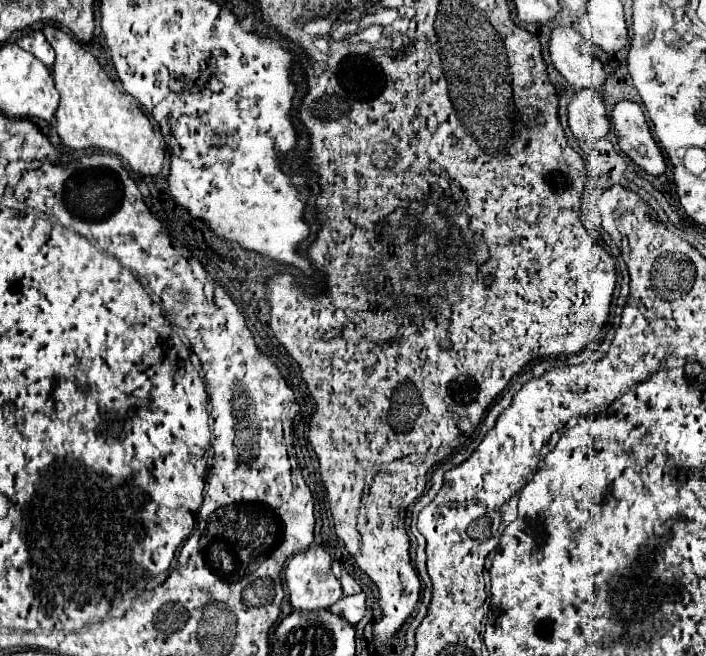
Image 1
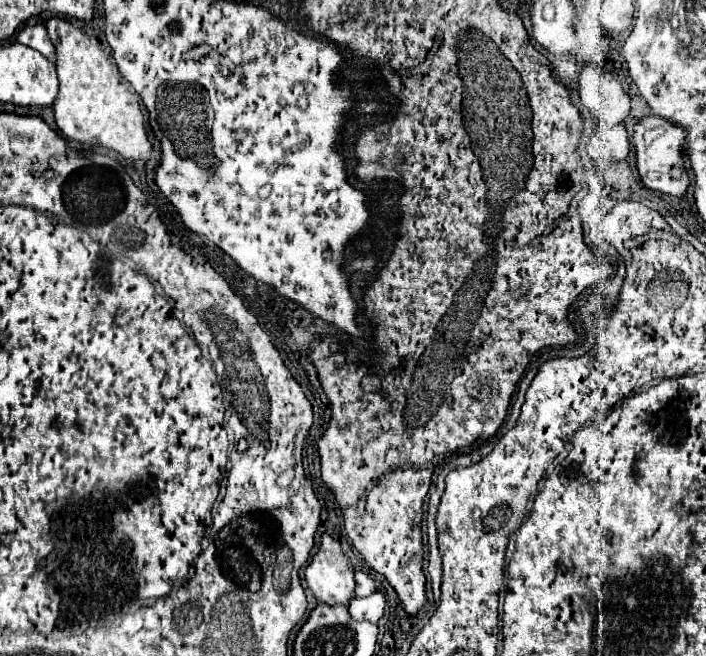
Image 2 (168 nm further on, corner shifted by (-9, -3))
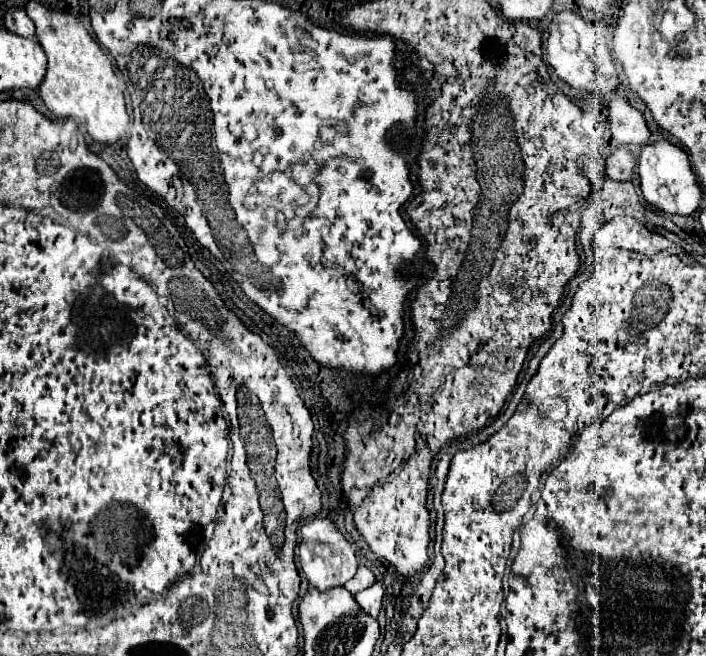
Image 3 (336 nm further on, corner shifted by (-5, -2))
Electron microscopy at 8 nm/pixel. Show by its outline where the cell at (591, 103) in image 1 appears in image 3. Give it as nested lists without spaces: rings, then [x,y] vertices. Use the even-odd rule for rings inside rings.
[[[618,146],[614,148],[608,158],[606,158],[606,174],[612,178],[612,180],[632,180],[632,174],[634,174],[634,156],[632,152],[624,146]]]

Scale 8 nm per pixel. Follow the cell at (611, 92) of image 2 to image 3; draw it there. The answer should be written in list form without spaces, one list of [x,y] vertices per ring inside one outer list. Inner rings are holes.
[[[610,92],[606,96],[606,108],[610,116],[610,132],[612,140],[620,146],[642,146],[650,142],[650,130],[644,122],[644,116],[630,106],[626,98],[618,92]]]

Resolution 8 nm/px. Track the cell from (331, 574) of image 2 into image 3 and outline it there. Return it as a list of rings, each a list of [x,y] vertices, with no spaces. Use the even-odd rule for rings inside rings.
[[[314,518],[302,526],[298,556],[300,556],[300,566],[302,566],[310,586],[318,588],[322,592],[336,588],[336,586],[344,586],[350,578],[354,578],[356,568],[358,568],[358,558],[350,546],[350,542],[338,532],[334,522],[330,522],[328,518],[324,518],[324,520]]]

